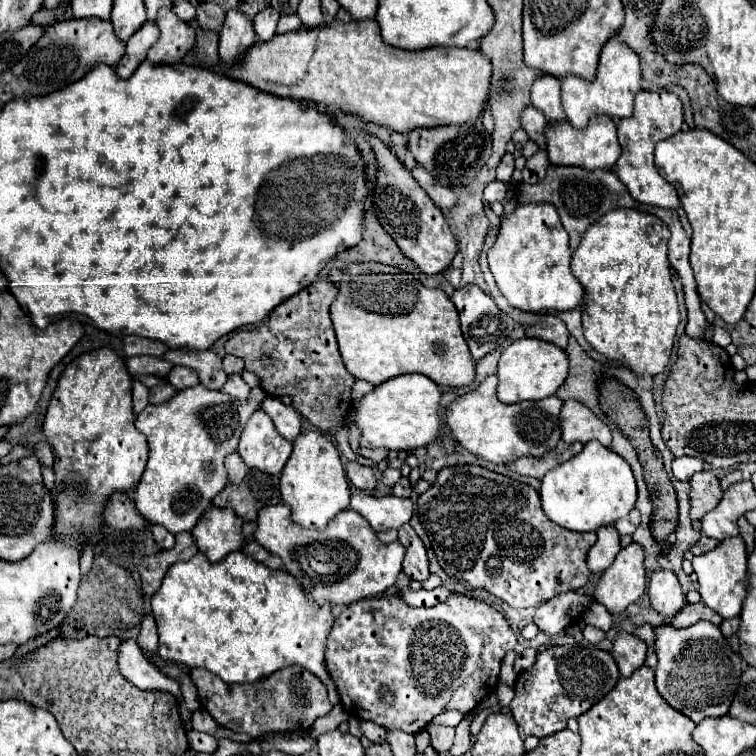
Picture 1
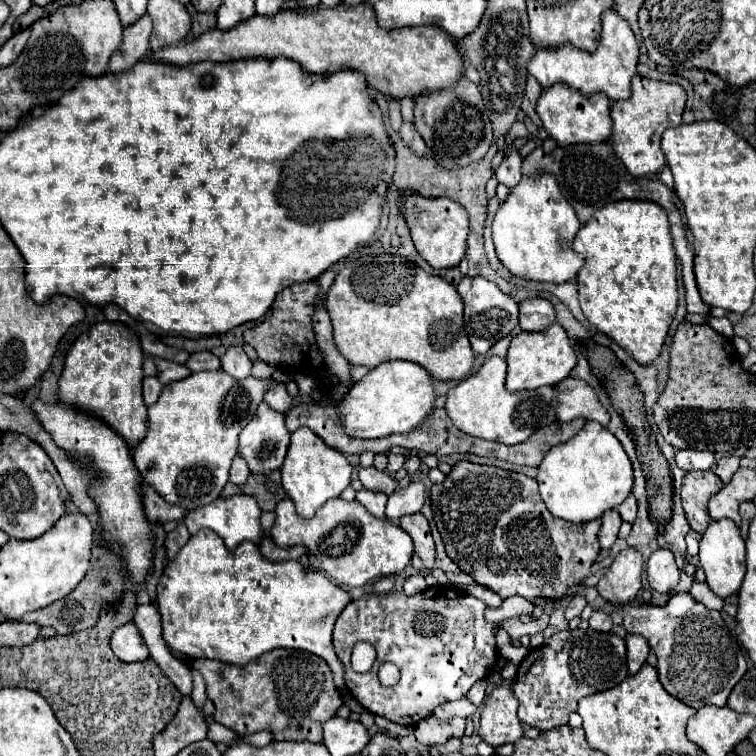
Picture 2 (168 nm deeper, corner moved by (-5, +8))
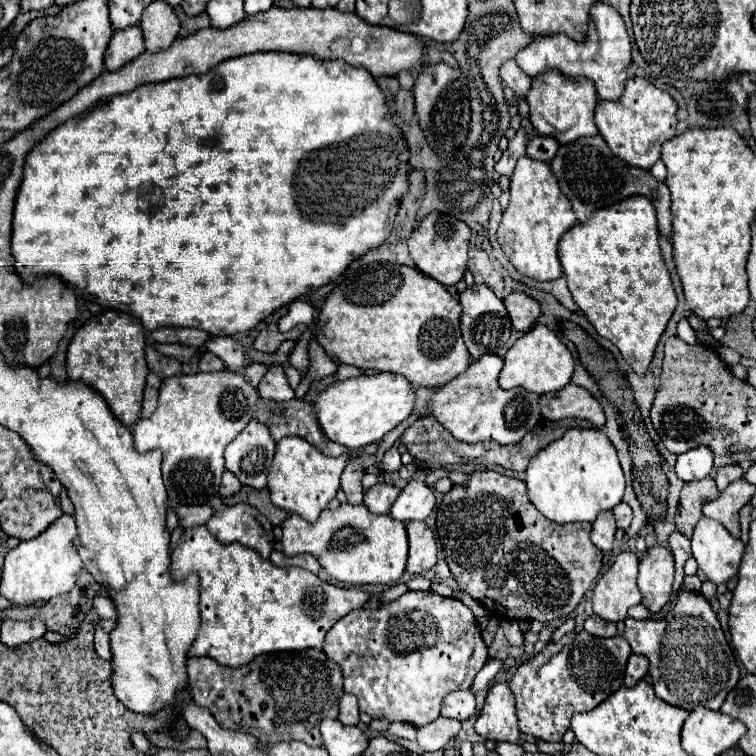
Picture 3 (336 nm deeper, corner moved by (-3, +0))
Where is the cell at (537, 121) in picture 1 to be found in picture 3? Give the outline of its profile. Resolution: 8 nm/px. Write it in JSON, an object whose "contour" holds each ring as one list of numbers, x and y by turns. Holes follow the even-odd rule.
{"contour":[[509,60,501,66,501,78,515,92,515,96,527,98,527,92,531,90,531,80,529,80,529,76,525,76,525,72,521,72,521,68,517,68,517,64,513,60]]}

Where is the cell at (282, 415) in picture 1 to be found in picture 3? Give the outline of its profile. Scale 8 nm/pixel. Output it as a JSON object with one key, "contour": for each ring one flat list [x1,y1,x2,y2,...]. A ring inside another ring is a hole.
{"contour":[[271,366,265,378,261,380,261,384,257,386,257,390,259,390,259,396,265,400,273,400,273,402,293,400,293,390,289,388,281,366]]}

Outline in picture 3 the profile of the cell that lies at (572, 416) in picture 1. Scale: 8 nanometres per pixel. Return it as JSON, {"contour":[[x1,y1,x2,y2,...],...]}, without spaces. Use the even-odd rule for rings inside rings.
{"contour":[[571,382,557,392,541,396,541,414,547,420,585,418,595,428,601,428,601,424,605,424,605,414,601,404,585,388,579,388]]}

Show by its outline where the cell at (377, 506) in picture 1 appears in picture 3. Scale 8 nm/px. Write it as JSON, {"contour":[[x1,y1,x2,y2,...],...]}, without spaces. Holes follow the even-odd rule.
{"contour":[[409,480,409,484,401,490,397,500,391,506,389,516,399,522,409,520,425,520,433,510,435,494,433,490,419,480]]}

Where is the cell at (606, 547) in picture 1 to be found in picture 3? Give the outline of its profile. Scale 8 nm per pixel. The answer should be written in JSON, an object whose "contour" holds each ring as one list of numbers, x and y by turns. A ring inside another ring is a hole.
{"contour":[[601,512,597,516,597,520,593,522,593,530,591,530,591,540,593,544,603,550,609,552,613,548,613,536,615,536,615,516,613,512]]}

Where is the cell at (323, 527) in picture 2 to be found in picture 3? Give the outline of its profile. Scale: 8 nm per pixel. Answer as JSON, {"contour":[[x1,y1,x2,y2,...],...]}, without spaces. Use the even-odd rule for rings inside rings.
{"contour":[[341,504,337,510,323,510,315,524,291,514,283,524,283,554,311,554,315,556,329,578,339,586,363,586,363,584,395,584,407,564,407,540,405,524,391,516,373,516,365,504,351,506]]}

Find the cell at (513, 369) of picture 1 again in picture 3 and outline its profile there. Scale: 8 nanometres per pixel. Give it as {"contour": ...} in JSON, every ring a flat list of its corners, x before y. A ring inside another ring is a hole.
{"contour":[[537,324,529,332,525,332,505,354,505,366,499,376,499,386,503,390,525,388,527,392,547,394,547,392,555,392,567,386,571,376,573,376,571,352,547,326]]}

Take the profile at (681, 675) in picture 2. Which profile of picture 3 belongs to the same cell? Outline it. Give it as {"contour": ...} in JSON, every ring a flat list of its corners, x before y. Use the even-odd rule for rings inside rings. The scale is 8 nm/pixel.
{"contour":[[683,592,677,604,661,620,625,620,623,638,633,652,649,658,649,674,655,694,671,706,695,710,699,706,719,710,725,696,739,682,739,666,725,640,717,614,701,592]]}

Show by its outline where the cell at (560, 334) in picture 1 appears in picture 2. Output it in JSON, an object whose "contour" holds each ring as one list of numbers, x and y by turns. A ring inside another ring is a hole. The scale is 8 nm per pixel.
{"contour":[[525,298,519,302,519,326,527,332,541,332,555,322,553,304,545,298]]}

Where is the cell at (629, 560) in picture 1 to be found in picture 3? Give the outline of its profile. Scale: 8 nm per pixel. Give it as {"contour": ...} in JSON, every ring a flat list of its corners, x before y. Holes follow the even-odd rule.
{"contour":[[621,552,613,566,599,578,593,588,593,612,607,622,627,618,627,610,641,602,637,588,639,558,635,552]]}

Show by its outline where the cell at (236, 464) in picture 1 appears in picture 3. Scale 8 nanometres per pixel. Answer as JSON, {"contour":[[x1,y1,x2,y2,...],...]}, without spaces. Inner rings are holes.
{"contour":[[229,470,223,472,223,482,221,482,221,488,219,488,219,494,221,496,233,496,235,492,241,490,241,482,237,480,237,476]]}

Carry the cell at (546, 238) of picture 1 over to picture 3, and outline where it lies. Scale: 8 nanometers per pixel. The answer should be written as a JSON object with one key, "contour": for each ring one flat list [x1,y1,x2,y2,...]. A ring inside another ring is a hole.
{"contour":[[523,156,511,176,509,192,511,200,497,230,497,240,503,254,523,276,535,278,539,282,561,278,563,268,559,262,557,246,561,236,571,230,573,224,577,224,577,218,571,210,569,200,565,200,565,196,561,194,553,172,549,172,549,164]]}

